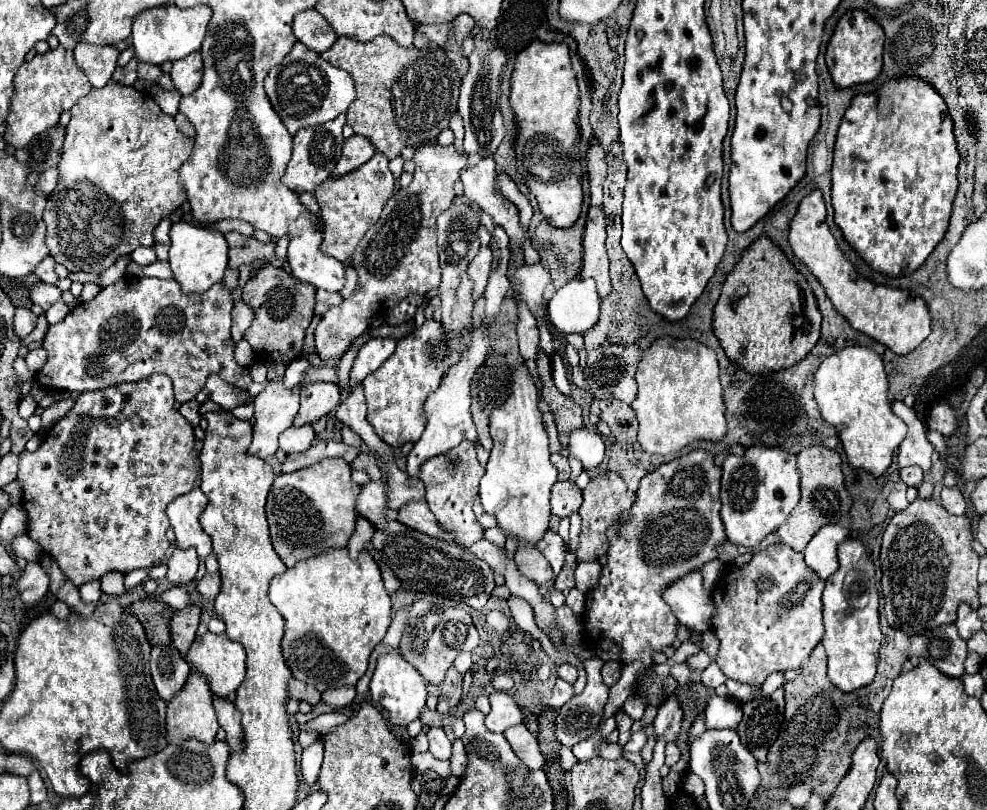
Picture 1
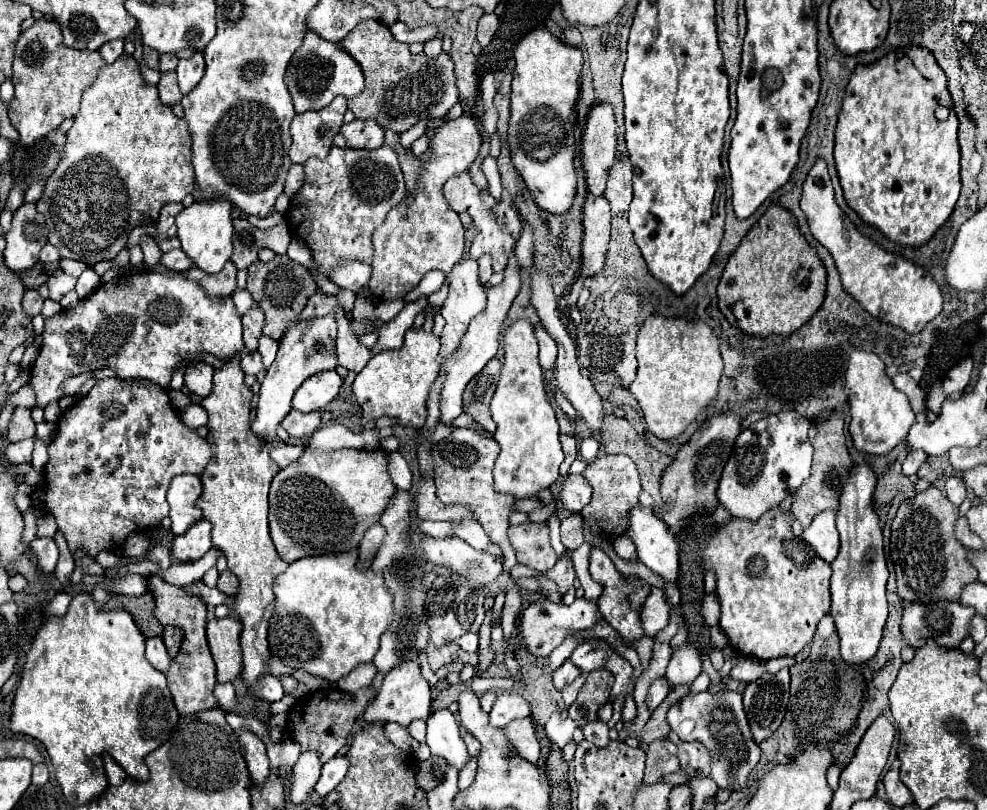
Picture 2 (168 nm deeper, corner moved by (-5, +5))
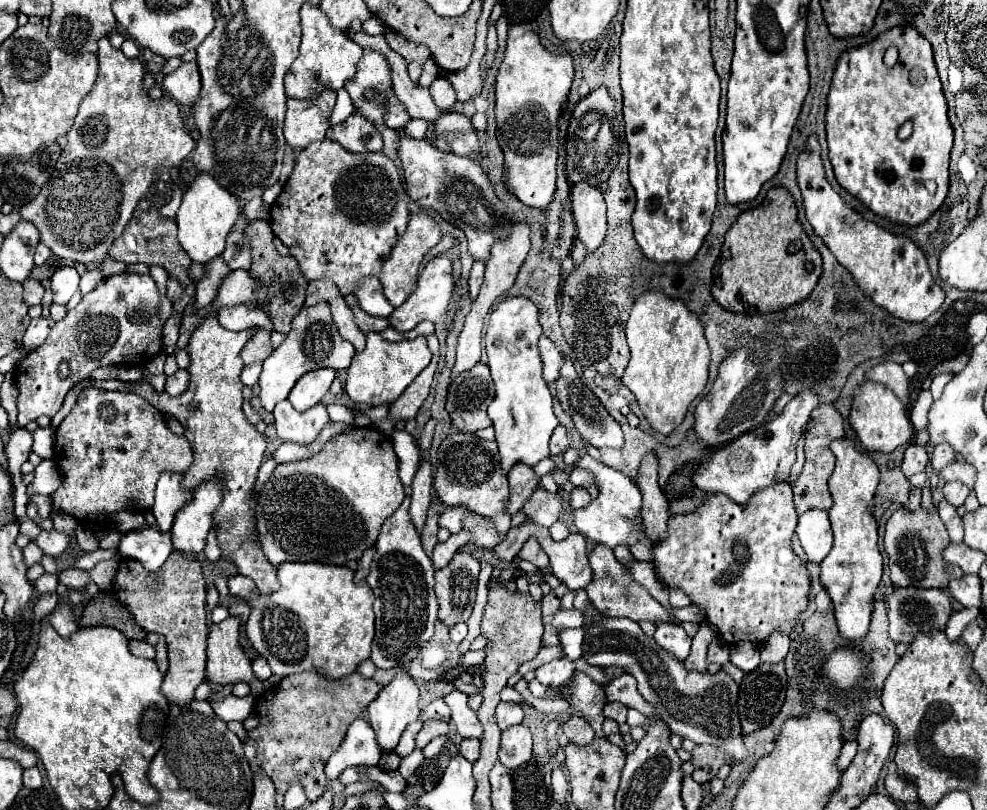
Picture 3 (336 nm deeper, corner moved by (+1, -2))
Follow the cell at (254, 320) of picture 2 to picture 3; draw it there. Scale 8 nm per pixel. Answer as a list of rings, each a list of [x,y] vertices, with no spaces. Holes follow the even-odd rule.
[[[261,327],[253,329],[253,337],[249,339],[249,343],[245,345],[245,349],[241,353],[241,359],[243,359],[245,365],[249,365],[253,361],[265,361],[271,355],[269,337],[271,337],[269,331],[265,331]]]

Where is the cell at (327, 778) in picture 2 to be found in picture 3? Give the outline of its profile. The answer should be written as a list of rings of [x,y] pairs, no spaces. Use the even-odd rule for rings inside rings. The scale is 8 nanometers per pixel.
[[[355,719],[349,727],[341,747],[331,755],[331,759],[325,765],[325,777],[327,781],[337,779],[347,767],[357,765],[379,765],[381,749],[375,739],[373,729],[367,721]]]

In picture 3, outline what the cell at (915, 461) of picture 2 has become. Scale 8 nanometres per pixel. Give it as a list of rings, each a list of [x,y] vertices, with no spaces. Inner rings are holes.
[[[909,445],[905,449],[905,459],[903,459],[903,473],[905,473],[905,477],[911,477],[911,475],[923,471],[927,461],[929,461],[927,449],[923,449],[921,445]]]

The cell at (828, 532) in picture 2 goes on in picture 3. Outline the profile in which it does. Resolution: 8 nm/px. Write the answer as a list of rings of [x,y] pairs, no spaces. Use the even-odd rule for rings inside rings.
[[[811,509],[803,513],[797,523],[797,537],[807,553],[809,563],[819,565],[827,557],[833,545],[833,533],[827,511]]]

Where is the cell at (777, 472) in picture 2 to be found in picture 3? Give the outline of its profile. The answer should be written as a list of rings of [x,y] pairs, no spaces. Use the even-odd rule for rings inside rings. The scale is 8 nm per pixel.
[[[805,391],[803,395],[791,399],[773,421],[755,427],[753,431],[737,437],[731,445],[715,451],[707,465],[699,467],[693,483],[703,493],[723,493],[737,505],[747,505],[747,501],[751,501],[759,489],[765,489],[775,481],[787,481],[797,461],[797,443],[803,435],[811,411],[817,405],[819,401],[811,391]]]

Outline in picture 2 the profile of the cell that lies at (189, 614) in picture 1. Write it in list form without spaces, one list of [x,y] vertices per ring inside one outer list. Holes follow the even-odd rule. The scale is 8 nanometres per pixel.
[[[165,626],[165,630],[163,630],[163,642],[165,642],[167,652],[169,652],[169,656],[171,656],[171,658],[179,652],[181,638],[183,638],[181,630],[177,630],[177,628],[173,628],[173,626]]]

